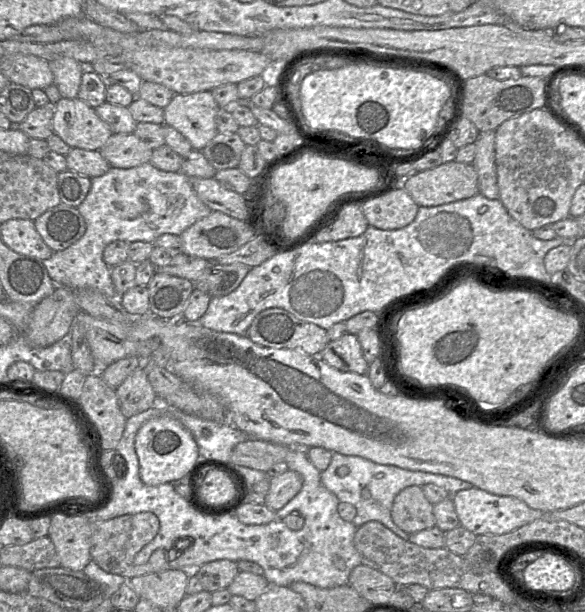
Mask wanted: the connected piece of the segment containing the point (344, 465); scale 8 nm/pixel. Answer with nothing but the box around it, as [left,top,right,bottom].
[321,453,473,541]

